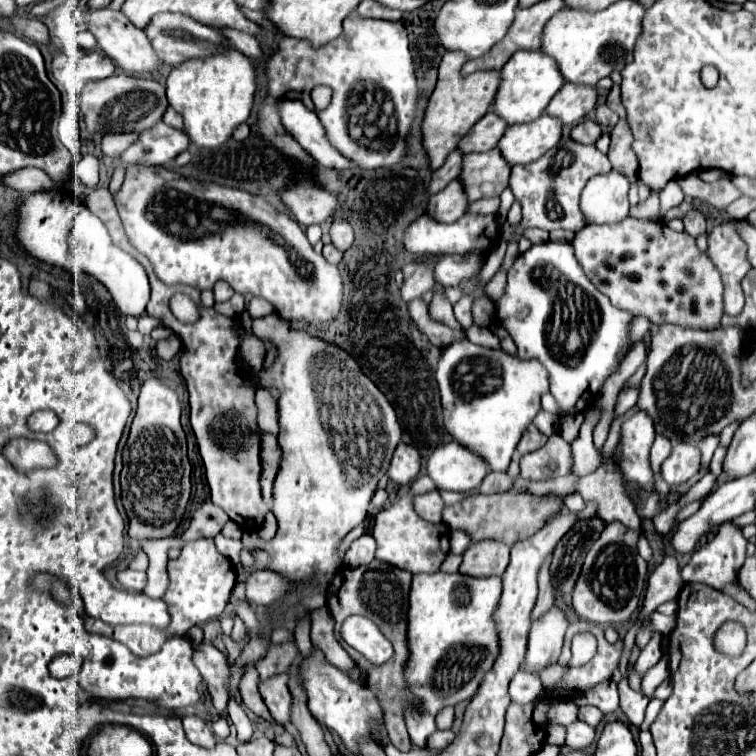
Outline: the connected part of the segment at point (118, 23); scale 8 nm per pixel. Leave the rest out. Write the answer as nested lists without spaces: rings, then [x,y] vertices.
[[[92,10],[88,14],[84,14],[86,26],[88,30],[96,36],[100,50],[122,70],[130,72],[130,74],[154,74],[160,68],[160,58],[156,54],[156,50],[152,48],[148,36],[144,30],[136,28],[130,20],[126,20],[126,16],[122,12],[112,12],[112,10]]]

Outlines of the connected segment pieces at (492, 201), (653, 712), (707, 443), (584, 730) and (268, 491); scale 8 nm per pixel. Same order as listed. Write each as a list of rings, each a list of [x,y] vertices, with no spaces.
[[[494,196],[494,198],[482,198],[482,200],[476,200],[470,204],[468,212],[482,212],[482,214],[490,214],[490,212],[496,212],[500,206],[500,198]]]
[[[651,699],[647,708],[646,708],[646,714],[644,722],[640,725],[641,731],[649,730],[650,724],[655,720],[657,714],[660,711],[660,708],[662,708],[664,702],[658,699]]]
[[[708,436],[706,440],[700,440],[696,446],[698,446],[698,450],[702,452],[702,458],[700,458],[700,468],[708,468],[708,462],[712,460],[714,450],[718,448],[718,436]]]
[[[576,720],[566,726],[566,746],[572,750],[588,748],[594,740],[594,728],[582,720]]]
[[[262,436],[262,496],[266,500],[266,504],[272,502],[272,484],[274,478],[280,470],[280,462],[282,462],[282,450],[278,446],[276,436]]]

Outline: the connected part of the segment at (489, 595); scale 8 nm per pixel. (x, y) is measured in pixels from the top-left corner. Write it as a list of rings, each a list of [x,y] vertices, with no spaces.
[[[432,572],[432,574],[414,574],[412,578],[412,590],[410,590],[410,612],[408,612],[408,636],[410,636],[410,668],[406,668],[406,678],[410,680],[410,686],[414,688],[414,694],[422,700],[422,714],[420,712],[414,712],[414,708],[410,708],[410,712],[406,712],[406,728],[408,728],[408,734],[410,734],[410,740],[414,746],[418,748],[426,748],[428,746],[428,738],[438,730],[436,724],[434,724],[434,716],[444,708],[444,706],[450,706],[450,704],[458,704],[458,702],[464,702],[464,700],[470,700],[476,692],[478,692],[478,686],[482,684],[482,678],[486,672],[492,670],[494,666],[494,660],[498,658],[500,654],[500,634],[498,634],[498,624],[494,620],[494,612],[496,612],[496,606],[500,602],[500,596],[502,596],[502,578],[500,576],[486,576],[486,578],[474,578],[474,576],[468,576],[468,574],[460,574],[460,572]]]

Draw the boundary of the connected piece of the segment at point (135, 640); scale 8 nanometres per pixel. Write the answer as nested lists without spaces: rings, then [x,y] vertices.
[[[88,616],[86,618],[86,630],[94,634],[102,634],[108,638],[114,638],[128,646],[134,654],[138,656],[150,656],[156,652],[158,646],[162,646],[162,640],[166,640],[164,632],[154,630],[154,628],[144,628],[144,626],[108,626],[100,620],[94,620]]]

